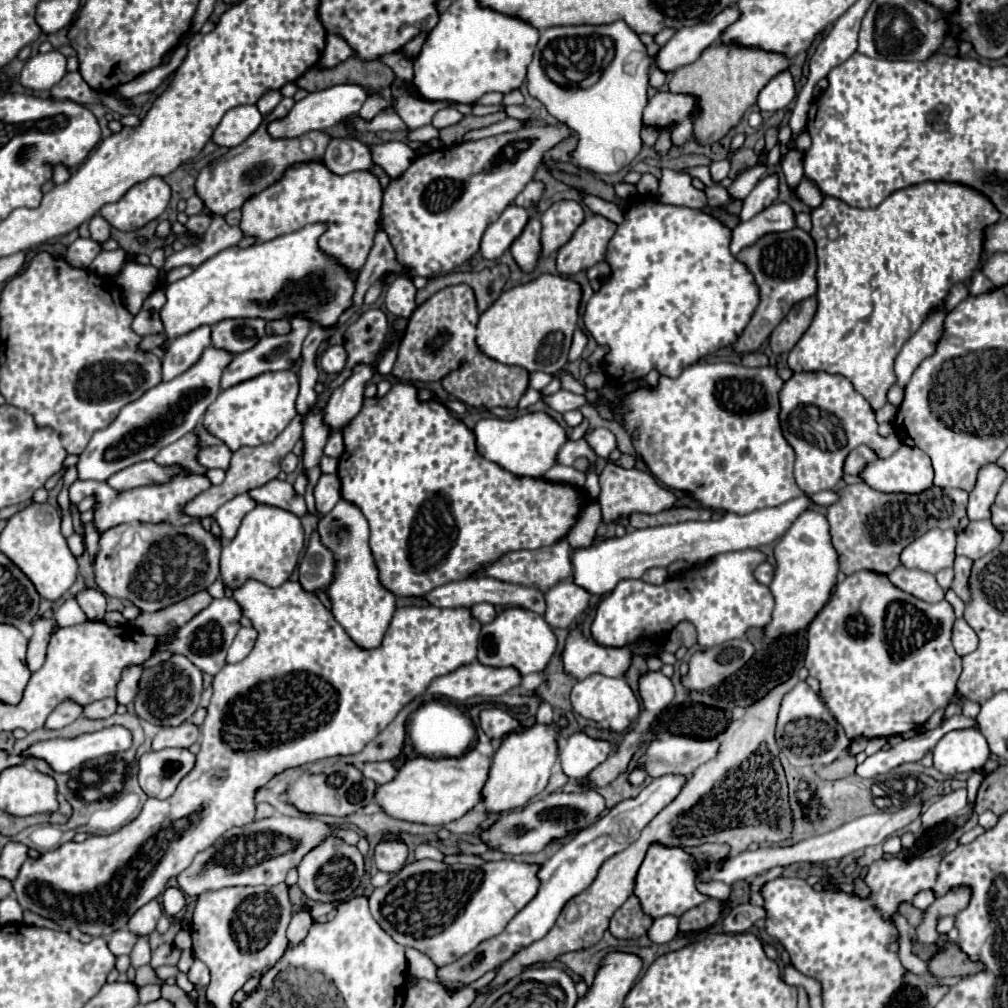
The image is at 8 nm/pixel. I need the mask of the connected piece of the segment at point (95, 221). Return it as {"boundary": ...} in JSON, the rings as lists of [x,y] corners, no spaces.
{"boundary":[[[96,215],[90,221],[90,233],[92,233],[92,239],[102,245],[102,243],[106,243],[110,239],[110,225],[100,215]]]}

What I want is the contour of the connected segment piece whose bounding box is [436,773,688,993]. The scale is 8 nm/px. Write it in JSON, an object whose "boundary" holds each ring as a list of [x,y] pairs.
{"boundary":[[[672,773],[672,775],[662,775],[662,777],[652,779],[648,785],[642,787],[642,791],[640,791],[636,797],[622,799],[622,801],[616,803],[600,821],[596,821],[596,823],[594,823],[592,827],[588,827],[588,829],[582,829],[574,839],[566,841],[566,843],[556,851],[556,855],[550,857],[550,859],[542,865],[542,869],[540,869],[540,873],[538,873],[538,877],[540,877],[538,895],[508,923],[508,927],[506,927],[500,935],[496,935],[496,937],[492,937],[492,939],[480,943],[480,945],[478,945],[474,951],[470,951],[468,955],[462,955],[460,959],[456,959],[456,961],[452,961],[452,963],[448,963],[448,965],[444,965],[444,967],[438,967],[438,969],[436,969],[438,983],[440,983],[448,993],[456,993],[456,991],[468,987],[472,981],[476,981],[476,979],[480,979],[482,975],[486,975],[488,971],[498,971],[512,955],[516,955],[516,953],[522,951],[524,947],[532,945],[534,941],[542,939],[542,937],[552,929],[552,925],[556,923],[556,919],[558,919],[562,907],[564,907],[572,897],[576,897],[578,893],[582,893],[582,891],[596,879],[596,875],[598,875],[598,871],[600,871],[600,867],[602,867],[602,863],[604,863],[606,859],[610,859],[612,855],[624,851],[630,843],[634,843],[634,841],[640,837],[640,831],[642,831],[668,803],[672,803],[672,799],[676,799],[676,795],[680,793],[680,787],[684,787],[686,779],[688,779],[688,775],[676,775],[676,773]]]}

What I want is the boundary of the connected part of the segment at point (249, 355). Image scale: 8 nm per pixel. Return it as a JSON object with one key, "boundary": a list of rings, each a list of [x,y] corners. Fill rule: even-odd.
{"boundary":[[[292,317],[290,323],[292,323],[292,331],[288,335],[266,335],[264,339],[260,339],[260,343],[256,343],[256,347],[236,355],[230,361],[230,365],[224,369],[224,373],[222,373],[220,389],[234,387],[236,383],[244,383],[244,381],[254,379],[256,375],[266,373],[266,371],[284,371],[284,369],[290,369],[300,359],[302,341],[304,341],[304,337],[308,335],[308,331],[312,327],[312,323],[308,319],[304,319],[304,317]]]}

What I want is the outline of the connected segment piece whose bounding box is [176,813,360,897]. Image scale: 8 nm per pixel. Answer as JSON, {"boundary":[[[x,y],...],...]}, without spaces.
{"boundary":[[[276,813],[268,819],[254,821],[244,827],[228,829],[212,847],[198,853],[188,869],[184,869],[176,879],[178,887],[186,895],[200,895],[204,891],[214,891],[232,885],[276,885],[284,883],[286,873],[292,867],[298,867],[300,859],[328,839],[328,835],[336,835],[344,839],[348,845],[358,843],[358,833],[352,829],[334,829],[328,823],[312,817],[294,819],[282,813]]]}

